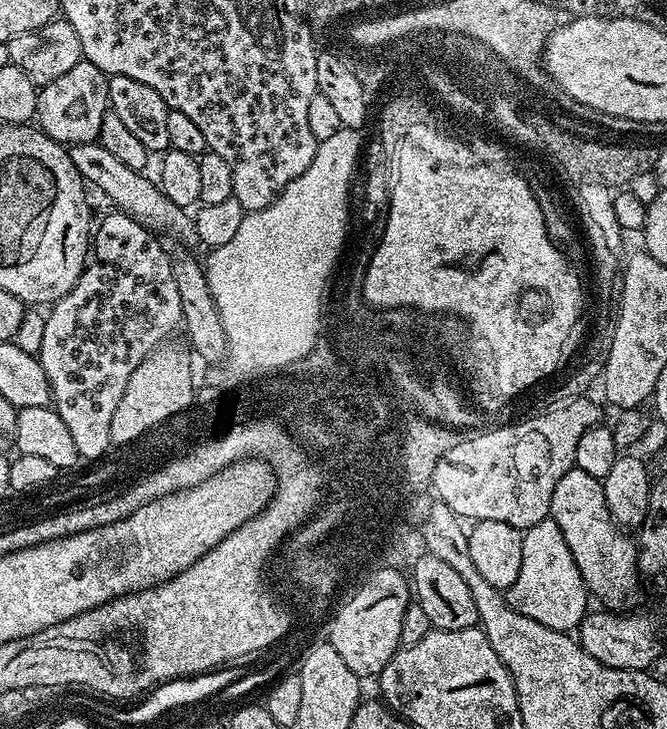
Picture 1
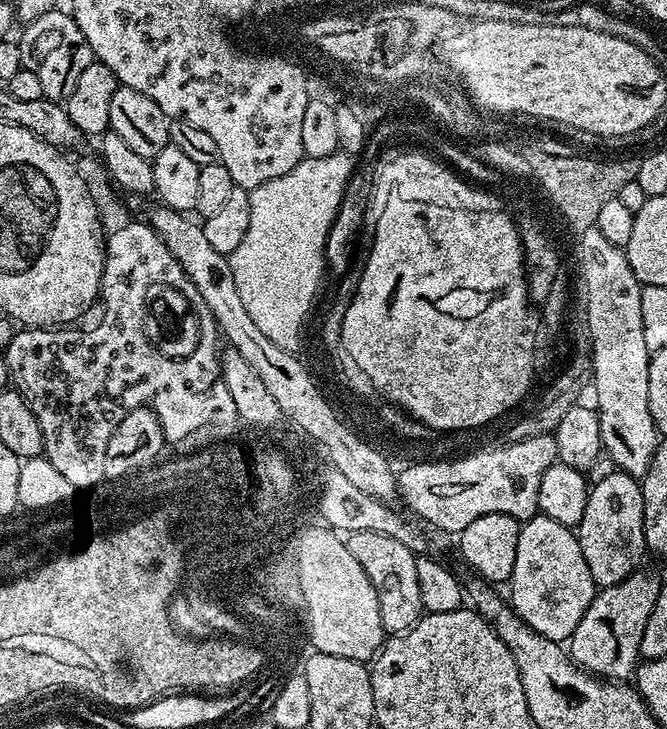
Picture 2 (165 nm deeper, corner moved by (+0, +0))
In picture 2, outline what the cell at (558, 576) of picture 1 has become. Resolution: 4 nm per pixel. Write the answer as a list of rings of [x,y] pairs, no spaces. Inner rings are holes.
[[[541,512],[520,527],[517,557],[508,587],[512,608],[536,633],[556,643],[571,639],[598,591],[575,531]]]

